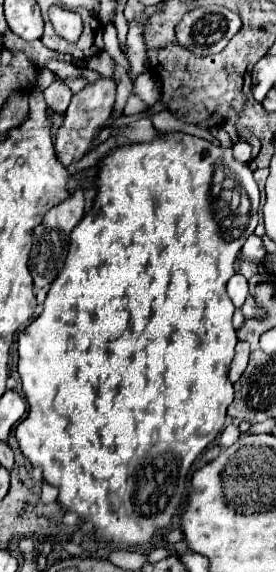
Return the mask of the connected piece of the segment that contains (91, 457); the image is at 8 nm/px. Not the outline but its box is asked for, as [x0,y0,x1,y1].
[16,133,260,545]

